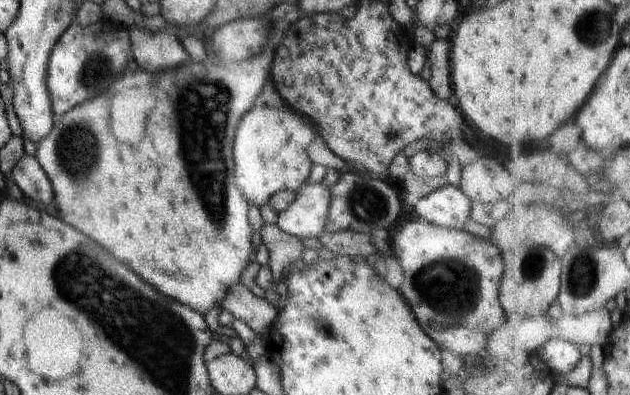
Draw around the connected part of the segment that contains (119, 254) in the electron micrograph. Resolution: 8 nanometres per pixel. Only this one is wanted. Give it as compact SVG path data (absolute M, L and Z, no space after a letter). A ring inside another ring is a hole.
M278 43L268 47L266 55L256 55L242 61L222 61L216 55L206 57L204 61L192 61L184 63L176 69L170 71L160 71L160 73L148 73L137 68L136 71L126 71L124 75L120 75L102 95L81 103L78 107L73 107L70 111L62 114L60 121L56 121L52 131L48 133L44 139L38 142L35 153L36 161L48 175L50 183L52 183L52 191L54 191L54 207L59 213L59 218L75 227L80 233L92 237L96 243L100 243L102 247L106 247L116 259L120 259L122 263L130 265L142 279L146 279L148 283L152 283L154 287L158 287L160 293L184 303L186 307L194 309L196 313L200 313L206 319L210 319L217 315L221 310L222 301L228 293L230 287L240 283L241 272L250 263L250 255L252 253L252 225L250 225L248 217L249 203L246 203L242 191L236 187L236 178L234 175L235 163L232 153L232 141L234 141L234 133L238 129L236 119L240 119L242 115L246 115L250 109L254 107L254 101L258 99L262 93L262 87L268 78L268 69L270 61L274 57L274 51L278 47ZM124 111L134 111L138 113L138 127L140 129L140 137L136 139L138 143L130 143L130 141L120 141L114 133L114 125L120 125L120 117L124 115ZM86 157L90 159L88 165L82 167L82 159L86 161Z

